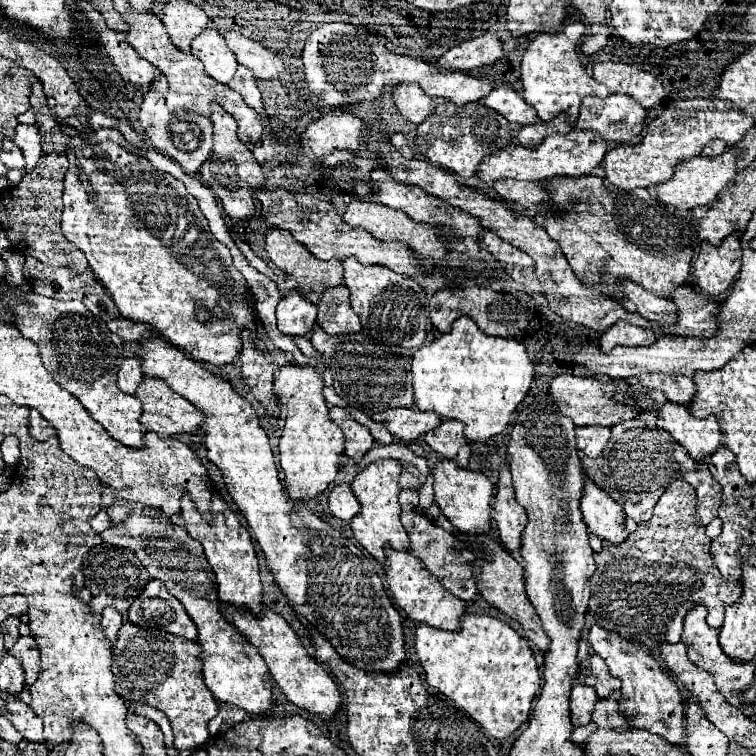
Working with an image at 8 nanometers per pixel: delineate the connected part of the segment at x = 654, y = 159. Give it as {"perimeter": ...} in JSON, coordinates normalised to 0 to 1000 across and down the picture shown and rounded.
{"perimeter":[[[943,130],[943,148],[877,148],[864,156],[848,190],[819,190],[803,201],[795,217],[800,228],[798,235],[821,251],[869,246],[888,235],[898,214],[922,206],[938,185],[951,183],[964,193],[978,188],[996,167],[996,159],[980,146],[962,146],[956,138],[959,135]]]}

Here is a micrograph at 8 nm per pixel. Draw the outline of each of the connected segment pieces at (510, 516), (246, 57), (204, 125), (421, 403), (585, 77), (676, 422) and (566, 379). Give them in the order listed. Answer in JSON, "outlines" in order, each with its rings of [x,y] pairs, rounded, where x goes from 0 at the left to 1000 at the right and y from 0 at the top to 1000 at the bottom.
{"outlines":[[[[665,616],[660,627],[660,643],[652,667],[652,688],[657,693],[660,712],[668,720],[668,725],[673,730],[687,728],[692,696],[697,693],[697,680],[692,669],[687,669],[681,661],[681,651],[676,643],[676,624],[671,616]]],[[[303,40],[295,45],[298,58],[306,63],[311,71],[313,82],[327,87],[337,103],[356,106],[356,103],[369,103],[374,98],[374,82],[366,71],[356,69],[345,56],[337,56],[332,50],[324,50],[313,45],[311,40]]],[[[205,103],[205,108],[200,108],[197,122],[187,138],[187,148],[184,148],[184,161],[192,169],[202,196],[210,204],[218,204],[224,209],[229,209],[231,214],[239,217],[239,222],[247,230],[261,230],[266,217],[274,212],[274,206],[279,204],[279,193],[282,193],[282,167],[279,159],[271,153],[258,151],[255,146],[242,146],[242,148],[224,148],[218,140],[218,116],[216,116],[216,106]]],[[[610,418],[607,423],[602,423],[597,439],[586,442],[570,455],[557,458],[544,476],[544,492],[549,537],[554,542],[573,542],[586,553],[602,553],[615,558],[618,582],[644,582],[655,574],[663,574],[671,566],[681,540],[697,524],[705,505],[705,479],[697,471],[694,455],[684,447],[644,444],[620,418]]],[[[753,40],[742,45],[713,45],[702,56],[689,82],[689,111],[694,135],[710,146],[710,153],[718,161],[726,161],[739,148],[747,148],[755,167],[763,161],[766,140],[774,127],[800,130],[806,124],[800,114],[790,111],[779,98],[774,98],[774,90],[763,77],[763,48],[753,48]]],[[[877,534],[869,548],[869,563],[885,571],[919,608],[940,603],[954,590],[954,566],[946,550],[925,556],[906,537]]],[[[742,495],[742,497],[734,497],[729,503],[726,516],[734,524],[742,545],[747,550],[753,550],[761,558],[761,563],[779,563],[779,561],[813,563],[813,561],[821,561],[824,556],[845,550],[840,532],[811,532],[811,521],[819,519],[819,516],[832,516],[832,508],[819,511],[816,505],[800,505],[800,503],[790,503],[790,500],[782,500],[782,497],[766,500],[766,497]]]]}

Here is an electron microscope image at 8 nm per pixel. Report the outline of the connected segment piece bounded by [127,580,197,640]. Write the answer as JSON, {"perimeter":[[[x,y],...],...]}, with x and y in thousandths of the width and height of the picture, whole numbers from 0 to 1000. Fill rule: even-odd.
{"perimeter":[[[200,767],[192,775],[187,788],[171,802],[168,820],[179,828],[210,831],[247,847],[261,847],[261,831],[255,820],[210,767]]]}

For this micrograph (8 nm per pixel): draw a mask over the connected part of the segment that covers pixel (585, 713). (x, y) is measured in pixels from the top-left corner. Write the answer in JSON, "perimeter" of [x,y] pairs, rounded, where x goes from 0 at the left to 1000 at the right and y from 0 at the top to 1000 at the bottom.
{"perimeter":[[[763,905],[755,913],[755,955],[761,963],[782,955],[782,944],[784,944],[790,926],[792,926],[792,921],[787,918],[787,910],[782,910],[782,907]]]}

